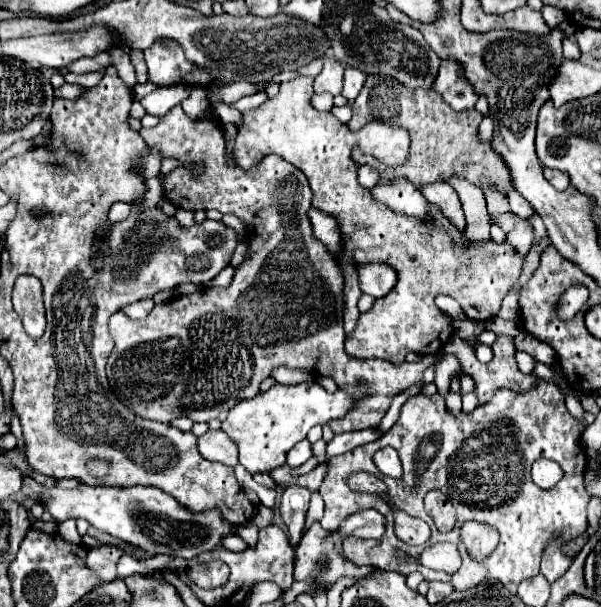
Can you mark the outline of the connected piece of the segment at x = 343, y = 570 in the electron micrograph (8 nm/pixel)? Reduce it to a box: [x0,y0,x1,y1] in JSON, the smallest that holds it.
[294,521,370,587]

